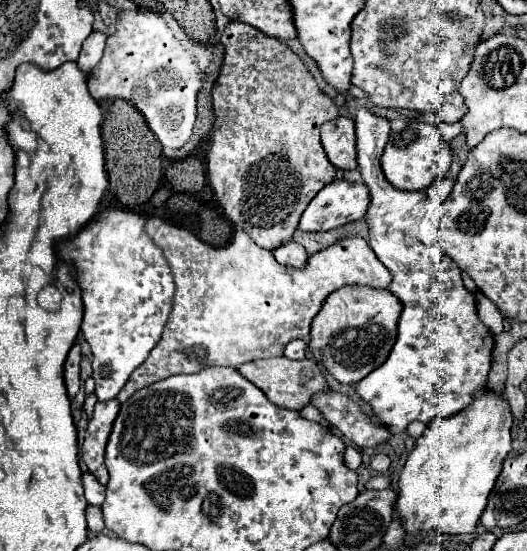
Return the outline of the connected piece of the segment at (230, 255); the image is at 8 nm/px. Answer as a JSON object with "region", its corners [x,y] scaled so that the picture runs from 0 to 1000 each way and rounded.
{"region":[[[306,394],[279,397],[275,419],[290,434],[290,441],[309,456],[336,521],[332,521],[328,561],[317,579],[313,601],[302,623],[290,630],[287,644],[275,652],[271,666],[264,666],[264,673],[256,673],[256,681],[249,681],[249,688],[226,710],[222,717],[226,731],[237,731],[256,710],[287,695],[298,695],[306,688],[317,688],[324,681],[374,677],[400,662],[454,666],[469,655],[484,655],[495,648],[529,648],[537,644],[541,626],[548,619],[583,615],[590,583],[605,568],[624,532],[655,517],[700,517],[712,525],[734,525],[742,514],[742,495],[719,477],[700,441],[685,430],[651,434],[586,466],[575,488],[556,488],[526,477],[518,456],[491,448],[465,419],[446,419],[442,434],[423,448],[393,445],[359,416],[336,412]]]}

